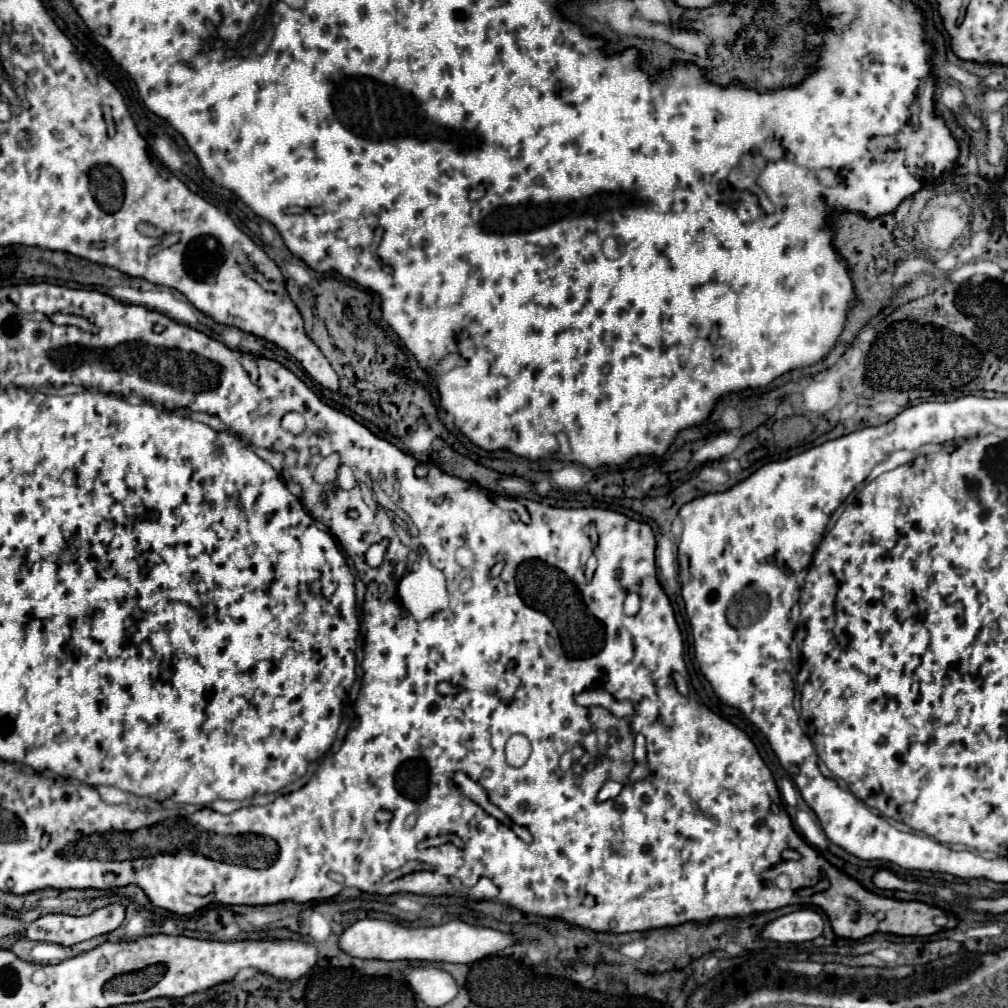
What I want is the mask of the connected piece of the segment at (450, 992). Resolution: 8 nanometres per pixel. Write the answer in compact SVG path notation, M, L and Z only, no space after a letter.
M430 965L408 971L408 981L428 1007L442 1007L450 1003L458 993L454 979L446 971Z

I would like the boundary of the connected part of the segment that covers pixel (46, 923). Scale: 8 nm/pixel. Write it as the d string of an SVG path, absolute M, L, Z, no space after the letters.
M112 903L108 907L94 911L94 915L86 915L86 917L54 913L30 923L26 927L26 935L28 939L70 947L118 929L124 921L124 915L126 915L126 907L122 903Z

